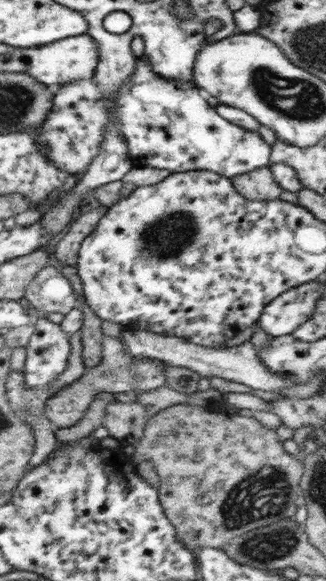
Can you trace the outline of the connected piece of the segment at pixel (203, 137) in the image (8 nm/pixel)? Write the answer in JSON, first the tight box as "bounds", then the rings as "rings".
{"bounds":[39,57,272,178],"rings":[[[134,57],[132,64],[136,66],[134,74],[128,77],[128,81],[122,84],[122,89],[116,91],[112,97],[100,91],[100,83],[96,81],[96,76],[55,87],[55,106],[40,128],[39,145],[40,151],[57,168],[74,176],[78,176],[77,174],[81,172],[84,176],[91,168],[92,161],[103,149],[103,138],[108,134],[108,126],[118,126],[122,130],[128,150],[138,167],[161,168],[174,173],[211,170],[232,178],[269,166],[272,154],[270,144],[264,138],[261,139],[258,132],[243,129],[220,115],[217,108],[212,108],[206,102],[206,94],[196,82],[166,79],[156,74],[151,64],[142,62],[138,57]]]}

